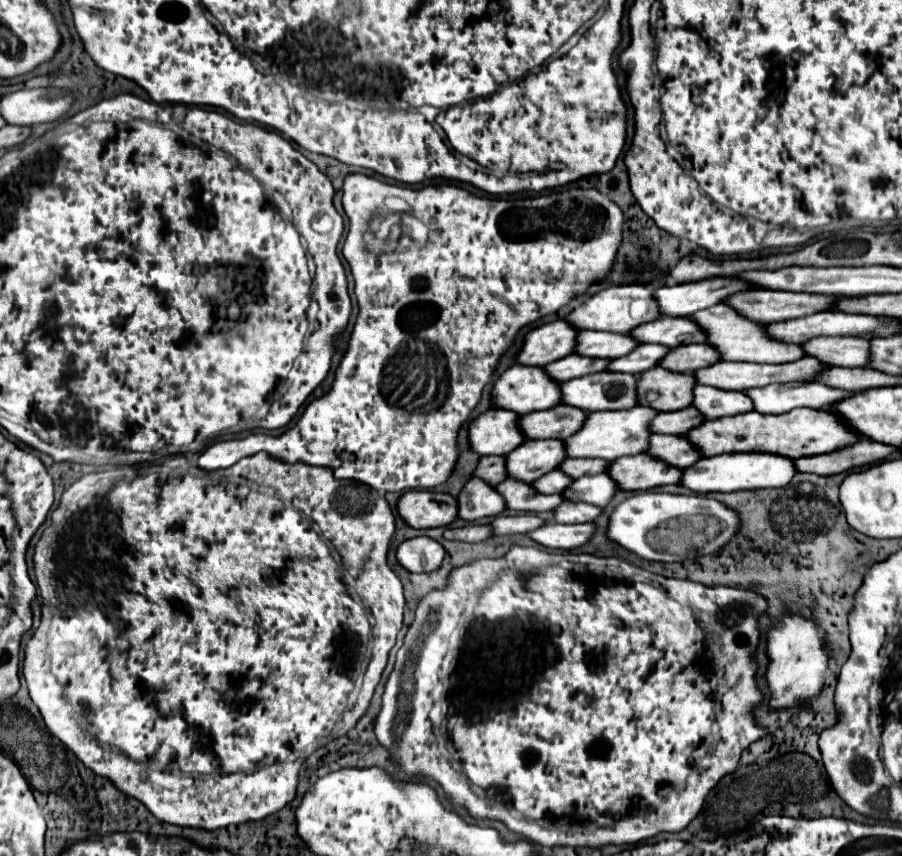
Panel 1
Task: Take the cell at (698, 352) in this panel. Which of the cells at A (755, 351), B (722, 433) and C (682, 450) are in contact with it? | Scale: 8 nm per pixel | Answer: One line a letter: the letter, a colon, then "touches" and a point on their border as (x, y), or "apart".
A: touches (713, 348)
B: apart
C: apart

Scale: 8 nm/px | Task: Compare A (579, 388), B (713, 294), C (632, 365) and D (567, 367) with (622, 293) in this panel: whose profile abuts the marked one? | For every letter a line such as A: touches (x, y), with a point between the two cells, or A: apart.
A: apart
B: touches (656, 302)
C: apart
D: apart

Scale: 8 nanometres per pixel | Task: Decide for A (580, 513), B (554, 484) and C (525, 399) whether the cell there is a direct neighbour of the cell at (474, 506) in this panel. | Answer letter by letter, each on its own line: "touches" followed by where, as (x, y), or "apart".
A: apart
B: apart
C: apart

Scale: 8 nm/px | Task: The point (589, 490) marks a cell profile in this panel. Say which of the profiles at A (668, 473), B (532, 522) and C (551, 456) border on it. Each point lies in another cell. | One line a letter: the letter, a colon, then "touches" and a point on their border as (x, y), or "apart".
A: touches (612, 480)
B: apart
C: apart

